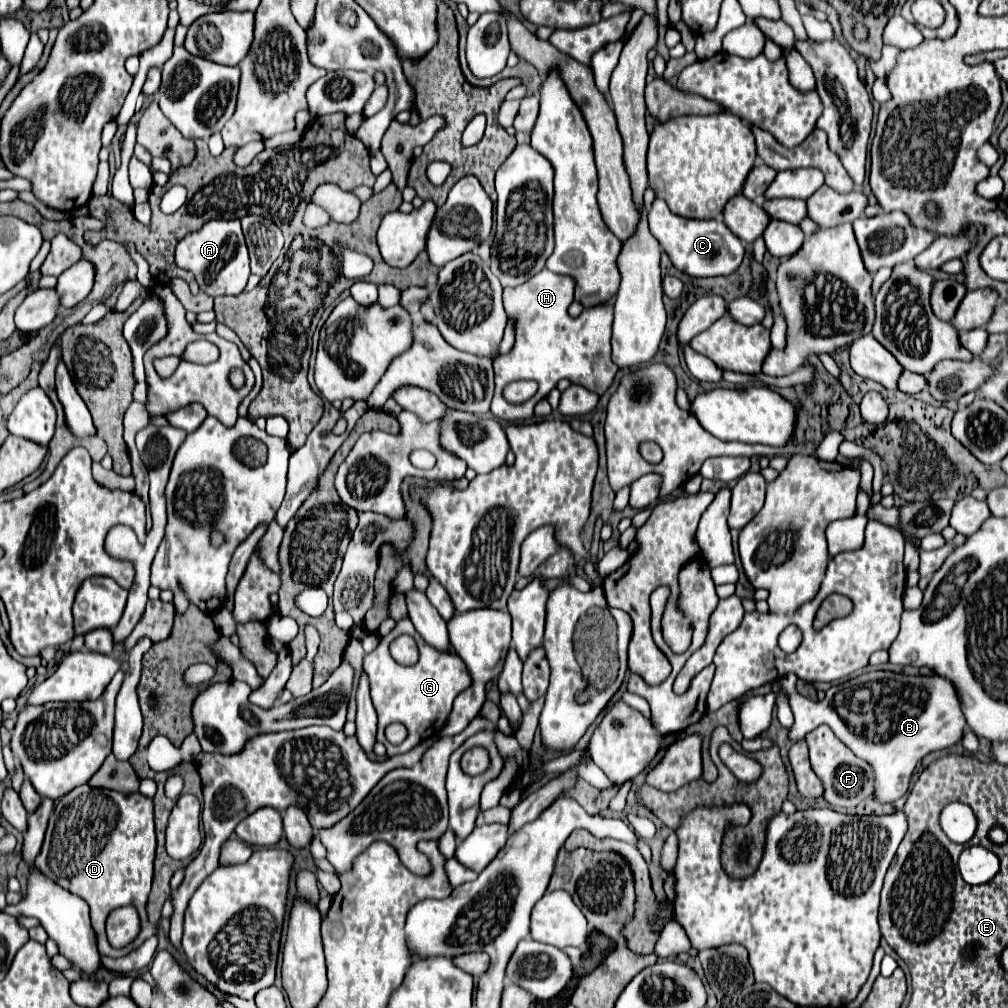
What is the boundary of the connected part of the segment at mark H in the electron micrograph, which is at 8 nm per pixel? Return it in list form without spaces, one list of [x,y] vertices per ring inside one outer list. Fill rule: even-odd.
[[[550,270],[538,272],[534,278],[528,282],[516,286],[516,288],[504,288],[504,310],[510,318],[516,320],[516,344],[512,352],[502,354],[494,360],[494,374],[496,374],[496,390],[494,390],[494,400],[492,400],[492,416],[498,420],[524,420],[530,418],[534,412],[534,406],[538,400],[546,398],[550,390],[558,384],[558,380],[568,378],[574,384],[582,384],[588,390],[596,392],[602,396],[610,384],[614,382],[616,376],[616,364],[608,358],[610,354],[610,336],[612,336],[612,306],[594,306],[586,308],[578,318],[568,316],[568,306],[572,304],[572,294],[574,294],[574,282],[570,276],[554,274]],[[514,380],[534,380],[538,382],[538,392],[524,404],[508,404],[502,396],[502,390],[506,384]]]

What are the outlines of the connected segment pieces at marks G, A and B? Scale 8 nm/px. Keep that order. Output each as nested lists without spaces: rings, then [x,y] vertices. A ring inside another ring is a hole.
[[[408,618],[400,620],[396,624],[396,628],[380,640],[378,648],[374,652],[366,654],[364,672],[368,674],[370,696],[372,696],[376,714],[378,714],[378,742],[382,742],[386,746],[388,756],[404,754],[404,752],[412,750],[414,746],[418,746],[424,738],[436,736],[440,732],[440,726],[446,724],[454,698],[462,690],[472,686],[472,676],[470,676],[466,664],[456,654],[442,654],[438,650],[432,650],[432,646],[428,646],[420,638],[420,634],[416,634],[416,628],[412,626],[412,622]],[[400,634],[410,634],[418,644],[420,660],[414,666],[400,666],[390,656],[390,642],[394,638],[398,638]],[[392,722],[402,722],[408,728],[408,738],[400,746],[390,744],[384,736],[386,726]]]
[[[212,220],[206,222],[202,230],[188,234],[176,246],[176,264],[190,270],[196,276],[200,290],[212,298],[242,294],[250,278],[250,256],[240,220]]]
[[[888,670],[866,672],[832,686],[820,702],[804,698],[798,692],[796,682],[798,678],[792,672],[780,678],[780,690],[788,696],[788,704],[796,718],[790,730],[794,742],[802,740],[820,724],[828,724],[858,758],[866,758],[866,762],[874,766],[878,802],[902,798],[908,790],[914,766],[930,752],[948,750],[960,744],[966,732],[958,690],[940,674],[906,676]]]

